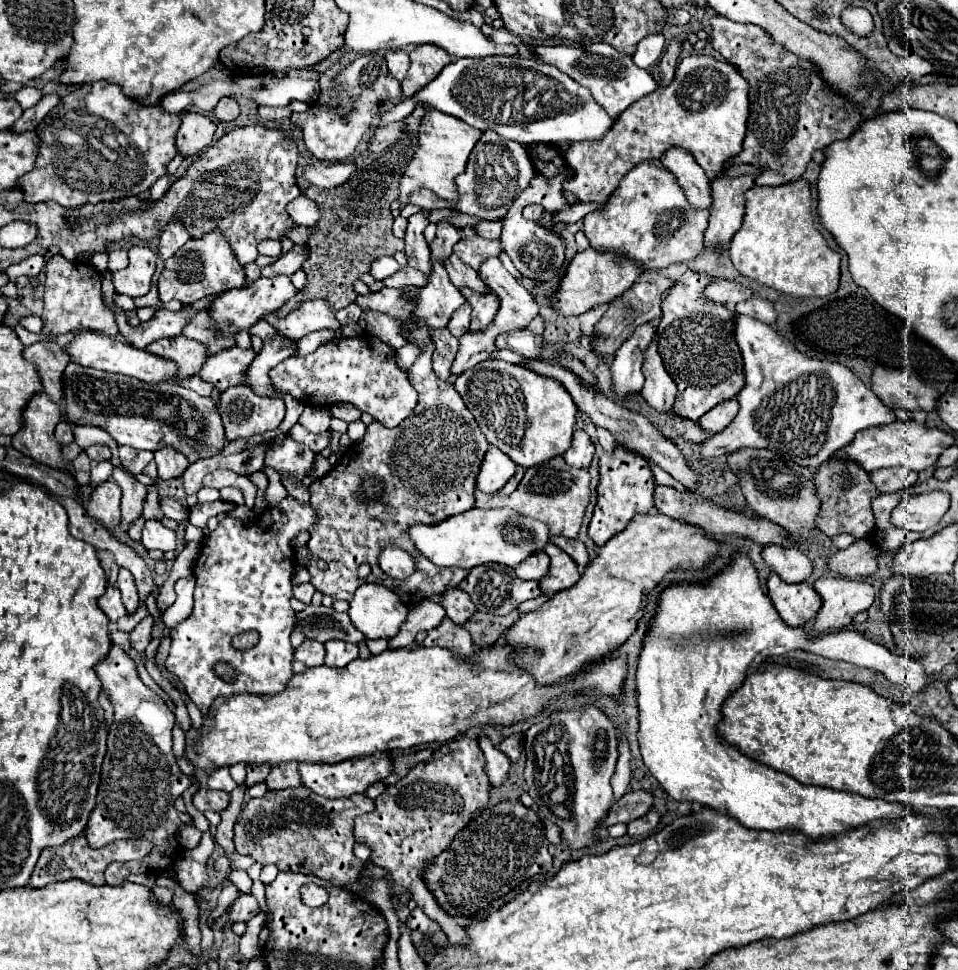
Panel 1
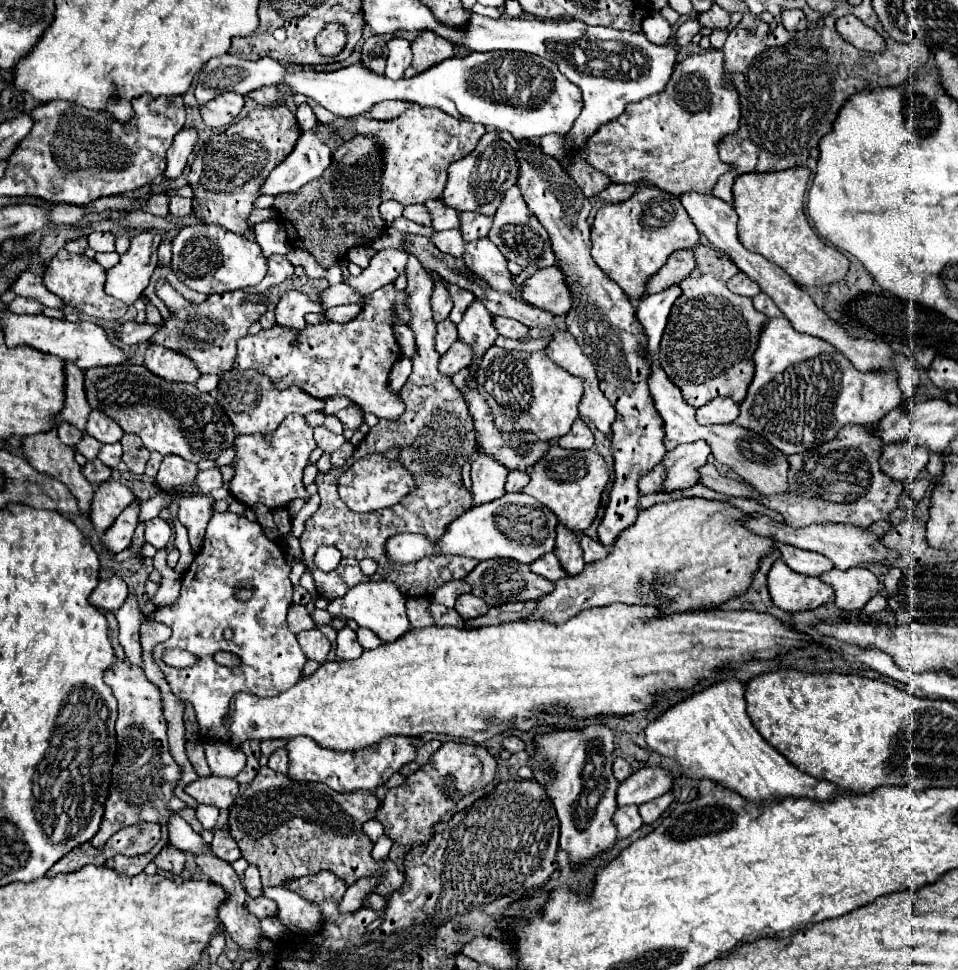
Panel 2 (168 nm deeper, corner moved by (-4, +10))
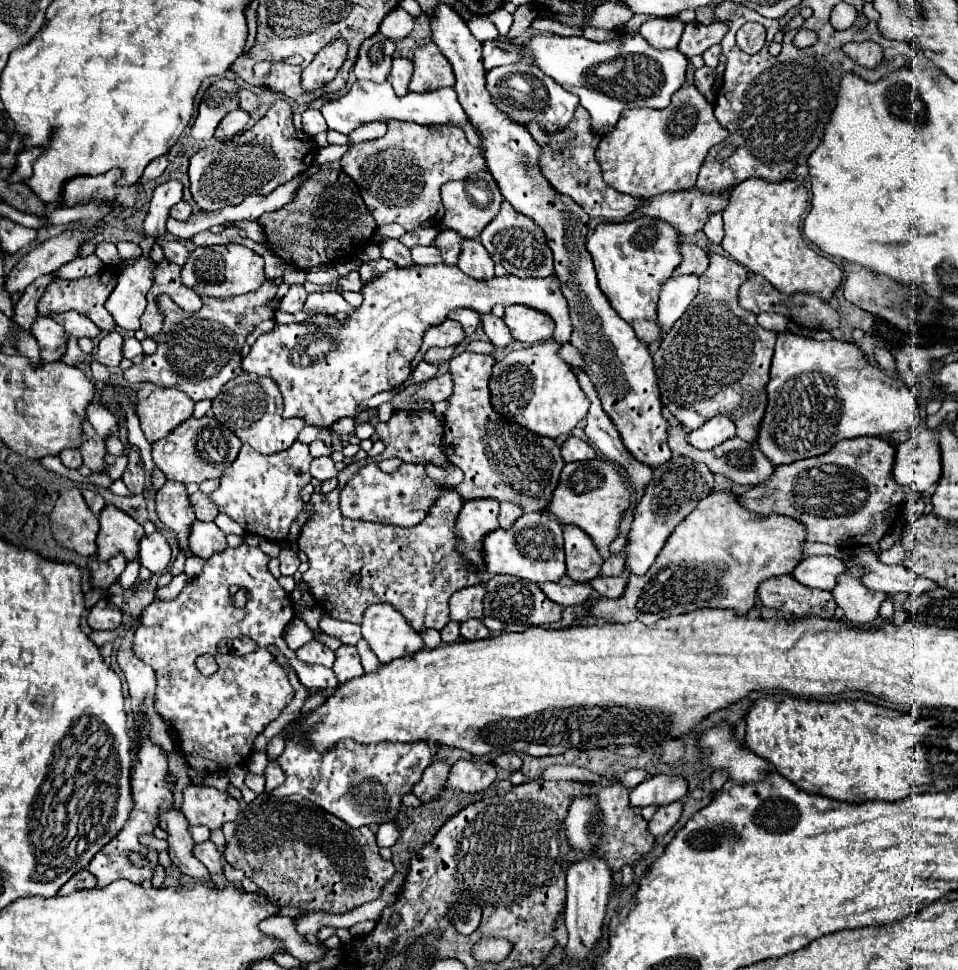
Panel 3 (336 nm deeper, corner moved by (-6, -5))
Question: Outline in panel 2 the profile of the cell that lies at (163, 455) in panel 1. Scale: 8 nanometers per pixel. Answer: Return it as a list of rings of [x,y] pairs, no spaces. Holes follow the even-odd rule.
[[[168,456],[160,464],[160,470],[156,474],[156,484],[160,486],[160,490],[178,496],[184,486],[190,486],[194,482],[196,474],[198,474],[196,464],[180,456]]]

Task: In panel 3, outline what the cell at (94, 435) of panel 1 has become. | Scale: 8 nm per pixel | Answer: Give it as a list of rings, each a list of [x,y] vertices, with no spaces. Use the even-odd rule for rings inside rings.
[[[92,401],[88,405],[86,415],[88,415],[88,421],[92,423],[94,431],[98,433],[98,437],[108,439],[110,435],[114,435],[118,431],[118,419],[108,409],[104,409],[98,401]]]

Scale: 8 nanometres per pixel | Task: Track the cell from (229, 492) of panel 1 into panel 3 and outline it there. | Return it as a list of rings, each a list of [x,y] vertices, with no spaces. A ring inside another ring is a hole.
[[[300,441],[274,455],[262,455],[250,445],[242,445],[238,457],[234,463],[230,463],[230,467],[226,467],[224,475],[220,477],[220,487],[210,495],[210,499],[218,503],[220,513],[230,515],[246,529],[246,533],[254,533],[272,541],[284,541],[288,537],[290,525],[304,511],[300,491],[312,479],[310,461],[312,455],[308,445]]]

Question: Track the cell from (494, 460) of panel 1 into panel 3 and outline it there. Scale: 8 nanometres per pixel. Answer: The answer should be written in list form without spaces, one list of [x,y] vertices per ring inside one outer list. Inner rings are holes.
[[[468,499],[458,515],[456,521],[456,535],[460,541],[460,551],[466,555],[466,559],[482,571],[482,535],[486,531],[498,529],[498,513],[500,513],[500,501],[496,499]]]

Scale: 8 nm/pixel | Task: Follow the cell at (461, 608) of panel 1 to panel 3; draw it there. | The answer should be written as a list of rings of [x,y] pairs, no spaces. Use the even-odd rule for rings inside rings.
[[[468,619],[468,621],[460,623],[460,635],[464,639],[486,639],[490,635],[490,631],[482,623],[482,619]]]

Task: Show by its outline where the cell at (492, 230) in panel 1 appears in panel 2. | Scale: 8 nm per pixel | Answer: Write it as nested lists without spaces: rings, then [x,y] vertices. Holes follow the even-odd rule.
[[[462,212],[460,216],[460,230],[466,242],[472,242],[476,238],[484,238],[492,226],[492,218],[484,214],[474,214],[474,212]]]

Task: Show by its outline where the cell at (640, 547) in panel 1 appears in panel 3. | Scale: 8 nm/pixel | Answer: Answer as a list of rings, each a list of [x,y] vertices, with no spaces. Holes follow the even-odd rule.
[[[712,491],[706,499],[702,499],[696,509],[670,533],[670,539],[662,547],[656,563],[644,575],[628,573],[628,585],[618,599],[598,599],[586,615],[594,619],[602,619],[606,623],[630,623],[640,621],[644,625],[654,625],[662,617],[690,613],[700,607],[712,609],[732,609],[738,615],[746,615],[758,597],[758,587],[764,579],[778,577],[784,573],[792,573],[792,569],[802,561],[800,545],[804,543],[804,527],[796,519],[784,515],[752,515],[742,509],[736,501],[736,495],[728,491]]]

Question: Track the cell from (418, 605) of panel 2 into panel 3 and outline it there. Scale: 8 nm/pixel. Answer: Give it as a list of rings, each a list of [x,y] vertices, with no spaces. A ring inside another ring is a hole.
[[[424,629],[424,631],[420,633],[420,637],[422,637],[422,641],[424,641],[424,647],[426,647],[426,649],[434,649],[434,647],[438,647],[438,645],[442,643],[440,633],[438,633],[436,629]]]

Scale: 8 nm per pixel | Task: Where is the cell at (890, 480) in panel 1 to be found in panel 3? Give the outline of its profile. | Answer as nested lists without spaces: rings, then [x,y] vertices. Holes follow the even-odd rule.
[[[924,423],[912,430],[910,439],[896,447],[894,481],[898,485],[928,491],[940,479],[942,463],[938,451],[938,437]]]

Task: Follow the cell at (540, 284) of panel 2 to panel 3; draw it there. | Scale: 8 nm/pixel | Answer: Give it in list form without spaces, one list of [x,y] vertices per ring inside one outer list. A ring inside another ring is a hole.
[[[526,305],[506,307],[504,323],[510,327],[514,339],[522,343],[546,341],[546,339],[552,339],[552,333],[554,333],[554,319]]]

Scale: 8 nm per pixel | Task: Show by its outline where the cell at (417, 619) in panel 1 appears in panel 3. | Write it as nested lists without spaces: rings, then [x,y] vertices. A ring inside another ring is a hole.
[[[482,583],[456,591],[450,597],[450,607],[448,607],[450,619],[462,623],[470,617],[482,617],[482,599],[484,599]]]

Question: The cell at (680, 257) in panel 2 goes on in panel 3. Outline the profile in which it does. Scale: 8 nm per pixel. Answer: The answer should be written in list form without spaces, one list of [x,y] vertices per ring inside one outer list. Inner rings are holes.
[[[682,241],[680,251],[682,251],[682,263],[674,269],[672,277],[682,277],[682,275],[700,277],[708,267],[708,255],[698,245],[692,245],[686,241]]]

